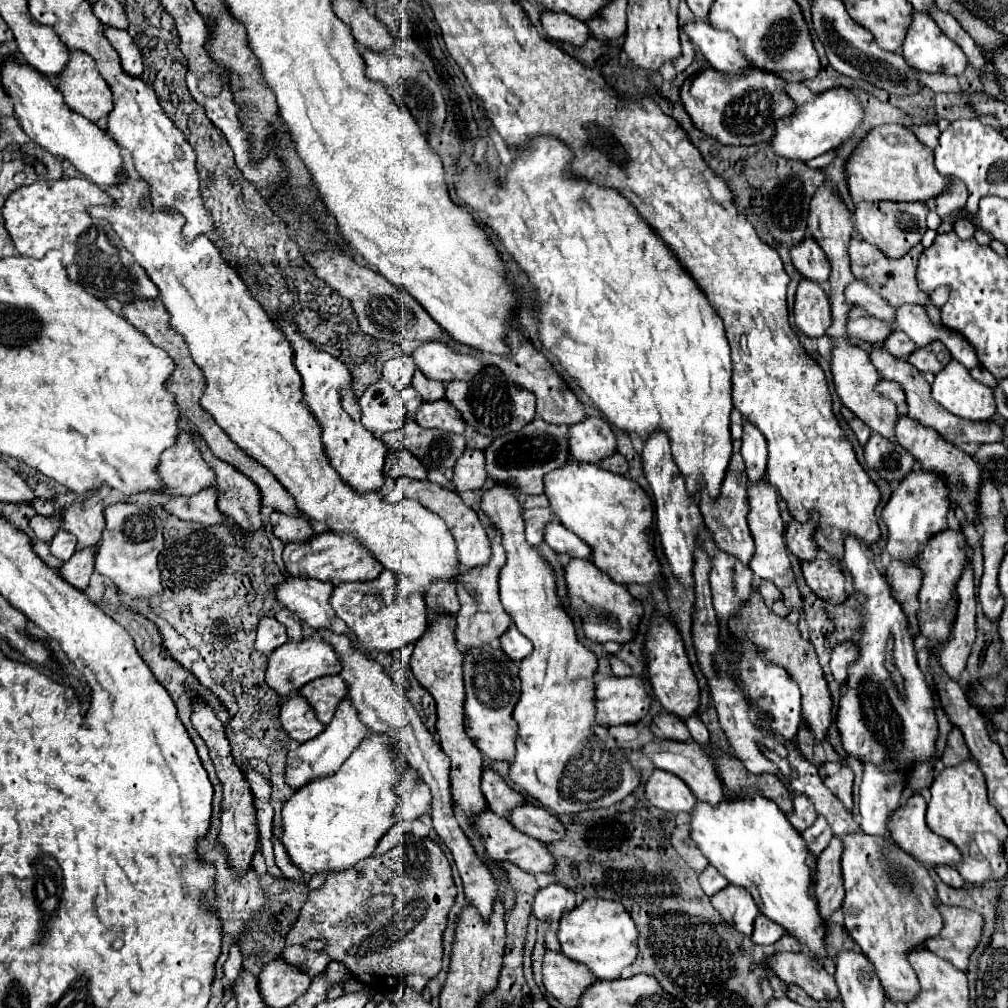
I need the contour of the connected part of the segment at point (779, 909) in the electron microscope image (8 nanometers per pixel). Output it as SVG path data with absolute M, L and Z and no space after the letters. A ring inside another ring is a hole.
M758 796L754 800L724 800L720 806L698 802L690 816L692 840L708 862L730 884L752 892L764 916L784 926L792 938L810 948L818 960L824 960L826 924L816 910L816 898L810 894L816 878L816 858L780 808Z

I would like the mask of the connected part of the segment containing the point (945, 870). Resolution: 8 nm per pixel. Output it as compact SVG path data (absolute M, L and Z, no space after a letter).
M936 866L934 870L942 878L942 882L946 882L948 886L952 886L952 888L962 888L964 886L964 880L954 866Z

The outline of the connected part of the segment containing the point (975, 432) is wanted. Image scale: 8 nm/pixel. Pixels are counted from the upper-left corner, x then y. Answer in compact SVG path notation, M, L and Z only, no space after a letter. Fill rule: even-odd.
M884 344L874 346L874 350L870 352L870 360L884 380L894 380L902 386L902 390L906 392L906 398L908 398L908 416L918 420L924 426L934 428L948 442L960 446L960 444L984 444L984 442L1002 442L1004 440L1002 428L996 422L992 422L992 420L988 420L988 422L964 422L964 418L956 418L954 414L948 414L948 410L944 410L942 406L936 406L936 402L932 402L930 384L924 380L924 376L910 362L906 362L902 358L892 358L892 354L888 354L884 350Z

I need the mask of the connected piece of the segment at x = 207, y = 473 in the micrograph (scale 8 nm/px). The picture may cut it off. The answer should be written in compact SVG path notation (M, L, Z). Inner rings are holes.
M182 432L176 446L162 454L158 474L166 482L166 494L174 496L192 496L216 482L212 468L202 458L190 432Z

